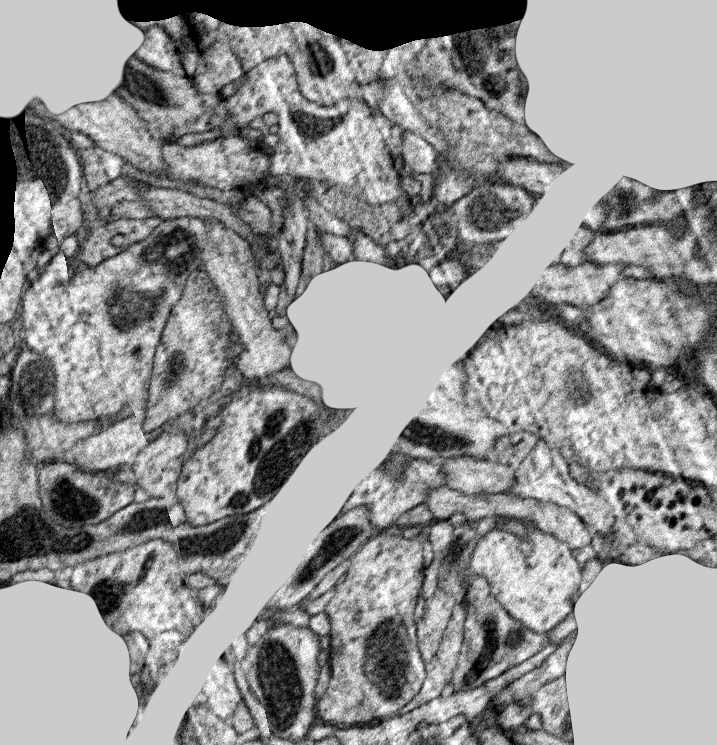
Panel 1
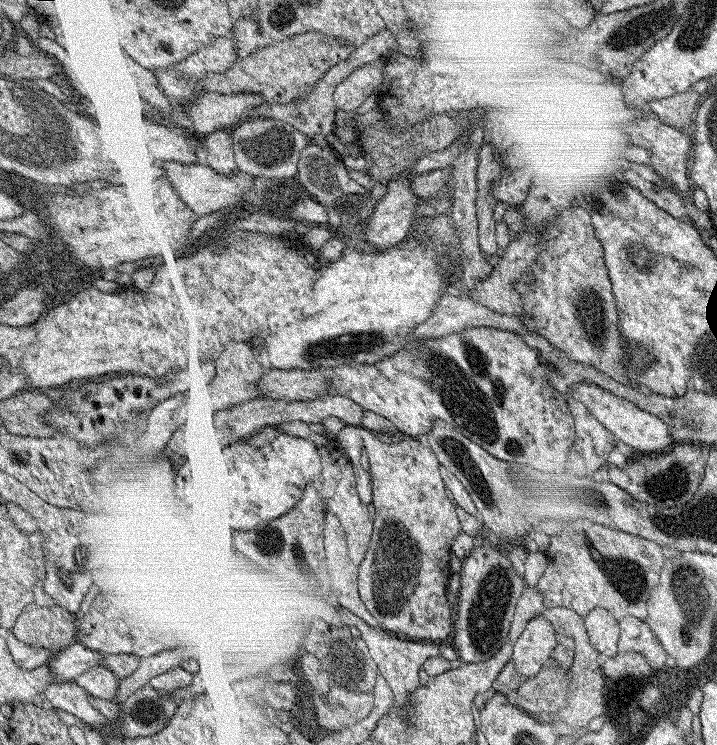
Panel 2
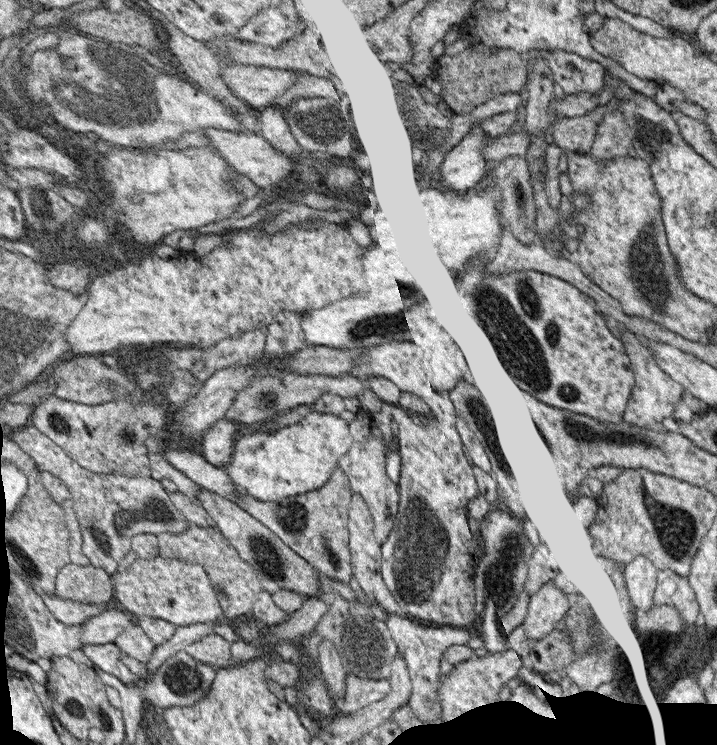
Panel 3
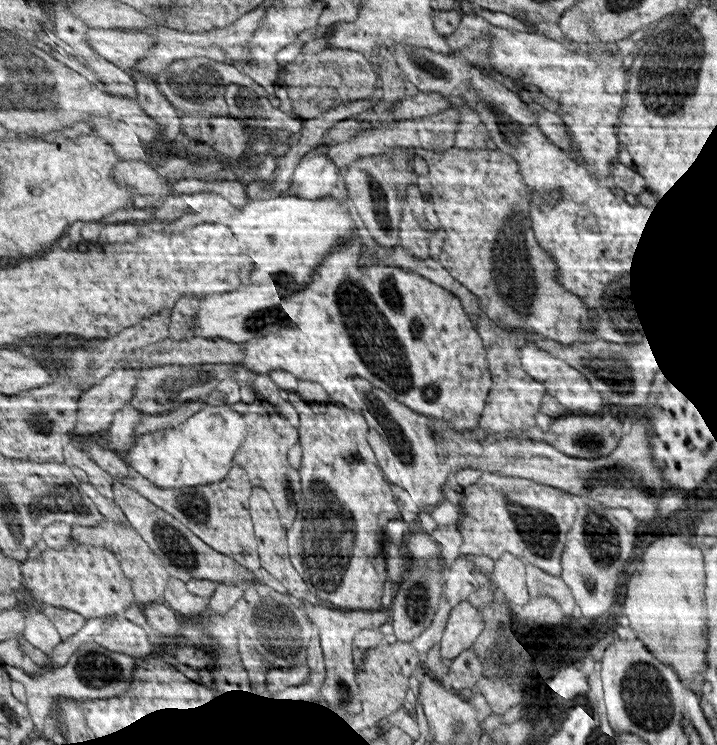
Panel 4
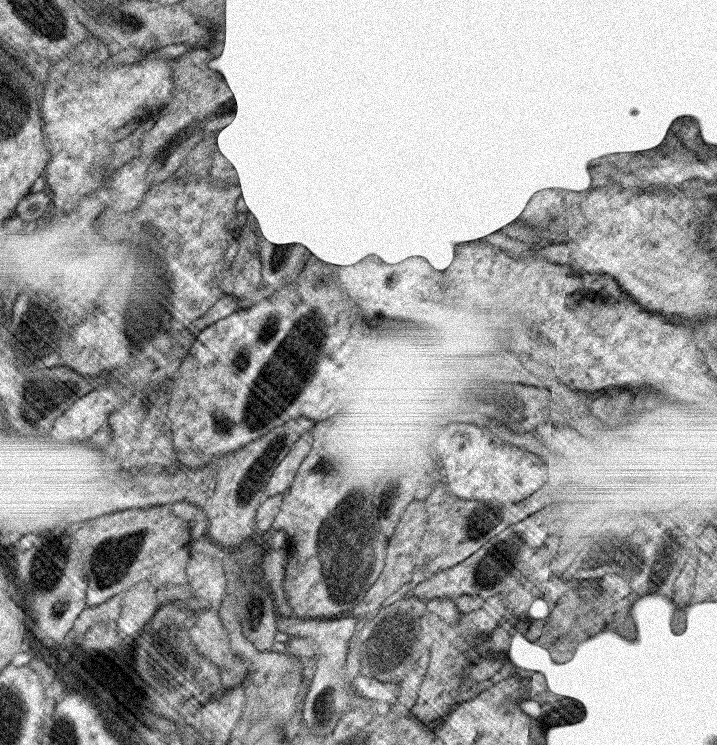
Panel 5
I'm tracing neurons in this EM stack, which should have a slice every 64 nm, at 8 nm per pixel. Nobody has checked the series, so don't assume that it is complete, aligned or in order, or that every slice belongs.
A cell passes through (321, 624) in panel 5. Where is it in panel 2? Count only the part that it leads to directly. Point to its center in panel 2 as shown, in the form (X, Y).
(400, 662)

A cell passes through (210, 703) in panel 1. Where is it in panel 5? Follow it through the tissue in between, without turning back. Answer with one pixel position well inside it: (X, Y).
(208, 635)

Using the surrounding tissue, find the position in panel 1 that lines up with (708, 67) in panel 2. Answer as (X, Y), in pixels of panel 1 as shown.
(75, 117)

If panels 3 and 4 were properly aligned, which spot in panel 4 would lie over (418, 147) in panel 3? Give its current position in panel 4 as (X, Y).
(275, 155)

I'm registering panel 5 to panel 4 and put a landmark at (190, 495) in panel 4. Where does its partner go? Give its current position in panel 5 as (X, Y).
(481, 512)

